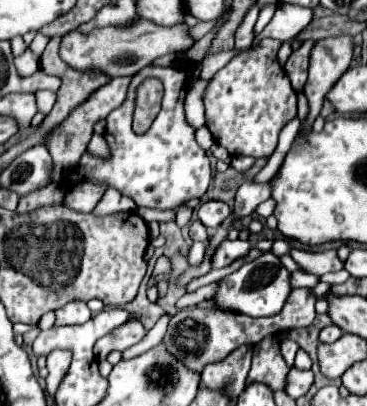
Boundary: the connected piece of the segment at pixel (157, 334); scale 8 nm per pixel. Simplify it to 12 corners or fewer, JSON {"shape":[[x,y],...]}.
{"shape":[[165,315],[149,329],[141,343],[123,351],[123,361],[159,345],[165,337]]}

